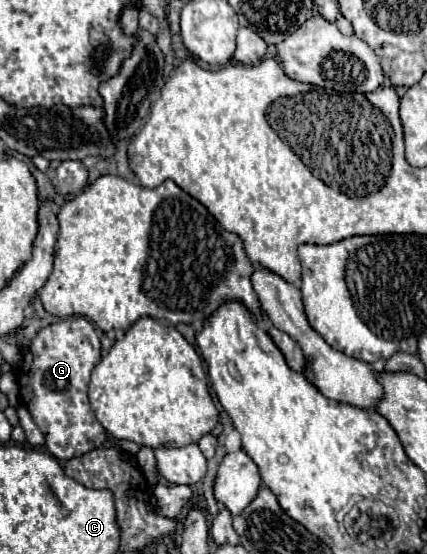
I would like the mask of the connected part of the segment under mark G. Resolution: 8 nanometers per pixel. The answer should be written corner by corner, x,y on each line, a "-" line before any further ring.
84,317
62,319
40,329
24,353
22,373
18,379
20,395
34,423
44,433
48,451
60,461
82,457
88,451
102,447
108,439
88,403
90,373
98,361
100,339
92,323

